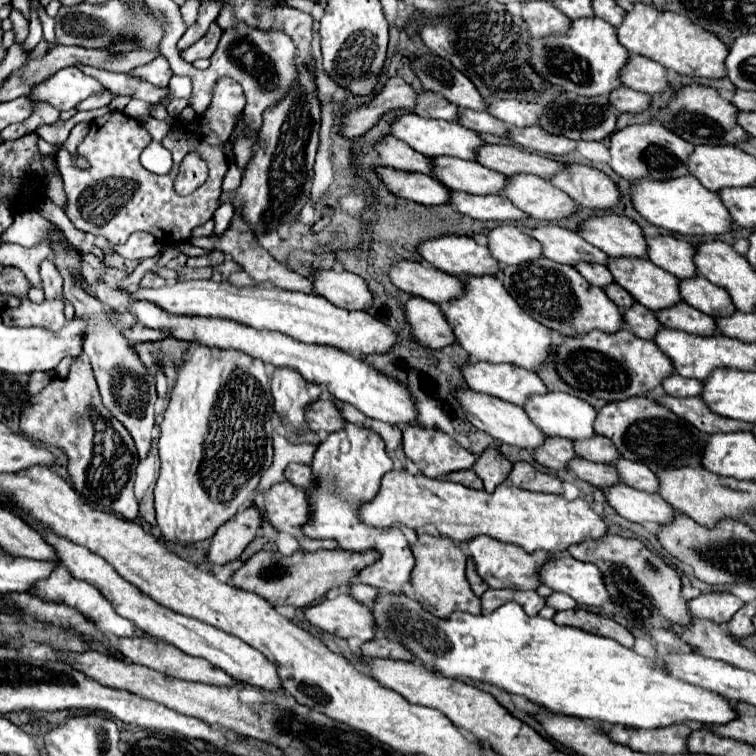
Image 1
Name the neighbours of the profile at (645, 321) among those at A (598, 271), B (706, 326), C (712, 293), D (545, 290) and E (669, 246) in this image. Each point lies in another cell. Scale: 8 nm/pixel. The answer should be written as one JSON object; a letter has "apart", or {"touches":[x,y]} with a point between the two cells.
{"A":"apart","B":{"touches":[657,319]},"C":"apart","D":{"touches":[622,317]},"E":"apart"}

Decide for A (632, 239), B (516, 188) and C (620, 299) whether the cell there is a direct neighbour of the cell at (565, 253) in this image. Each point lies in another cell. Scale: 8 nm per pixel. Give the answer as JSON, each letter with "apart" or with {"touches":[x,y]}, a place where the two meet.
{"A":{"touches":[591,243]},"B":{"touches":[542,222]},"C":"apart"}

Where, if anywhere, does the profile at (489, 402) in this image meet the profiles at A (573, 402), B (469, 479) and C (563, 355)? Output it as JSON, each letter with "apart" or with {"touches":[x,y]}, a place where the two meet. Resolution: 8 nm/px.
{"A":{"touches":[532,422]},"B":"apart","C":"apart"}

